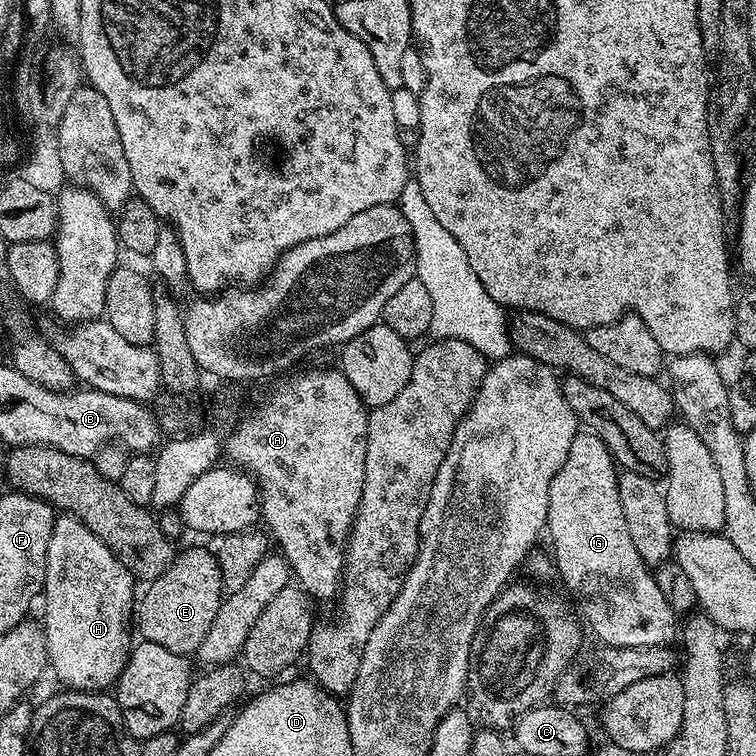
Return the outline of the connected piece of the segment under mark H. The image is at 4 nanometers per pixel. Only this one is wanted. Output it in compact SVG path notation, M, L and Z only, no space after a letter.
M57 515L54 522L54 530L50 534L50 550L46 554L46 578L44 579L44 591L42 593L42 604L44 600L42 627L46 638L46 646L48 647L48 663L51 675L56 675L64 683L61 685L65 689L78 692L104 692L111 689L116 681L119 680L124 664L128 661L128 653L134 647L134 605L138 600L138 588L136 592L136 587L138 587L137 581L126 570L126 566L122 566L122 562L118 562L116 555L77 516Z

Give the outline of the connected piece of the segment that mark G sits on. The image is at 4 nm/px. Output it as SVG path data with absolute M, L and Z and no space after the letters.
M578 434L562 470L550 482L546 536L552 539L555 571L560 571L583 623L590 632L592 627L601 645L662 648L677 639L678 614L658 590L653 569L634 550L618 502L618 465L597 436Z

